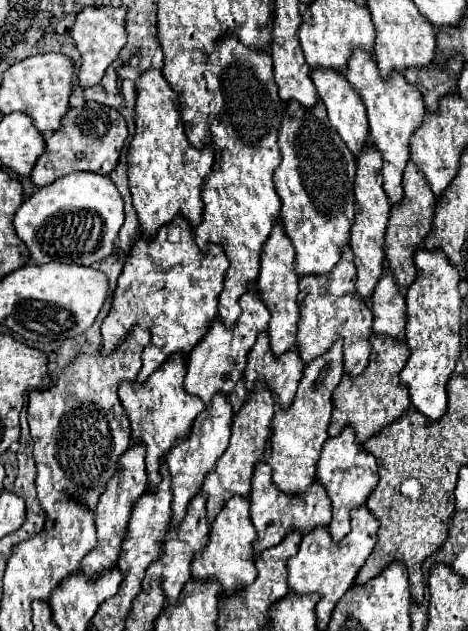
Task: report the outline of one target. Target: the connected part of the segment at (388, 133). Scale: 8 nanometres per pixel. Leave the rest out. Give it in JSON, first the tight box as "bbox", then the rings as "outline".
{"bbox":[346,49,424,203],"outline":[[[354,49],[352,57],[348,59],[348,69],[346,69],[346,79],[354,85],[358,95],[362,97],[366,111],[368,111],[368,121],[370,121],[370,139],[382,153],[382,177],[384,177],[384,191],[390,199],[390,203],[400,203],[402,199],[402,173],[404,167],[410,159],[410,137],[418,129],[418,125],[424,119],[424,101],[422,93],[410,85],[402,73],[390,73],[388,79],[382,79],[374,61],[372,53],[366,53],[364,49]]]}

